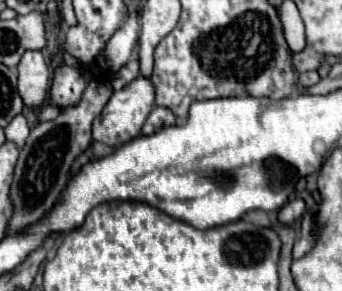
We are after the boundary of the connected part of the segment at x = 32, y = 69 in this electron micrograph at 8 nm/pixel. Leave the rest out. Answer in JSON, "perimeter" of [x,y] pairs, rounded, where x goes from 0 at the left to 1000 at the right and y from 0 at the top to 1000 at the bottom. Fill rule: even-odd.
{"perimeter":[[[85,179],[56,213],[56,289],[50,309],[73,351],[79,371],[114,371],[137,323],[149,289],[149,234],[126,206],[120,179]]]}

